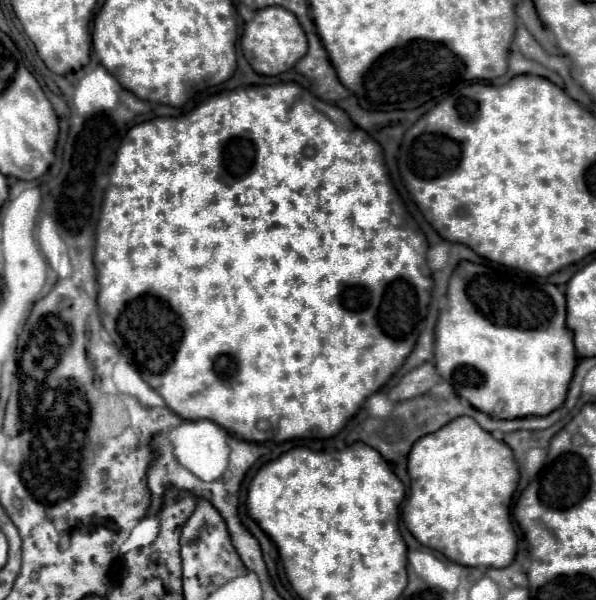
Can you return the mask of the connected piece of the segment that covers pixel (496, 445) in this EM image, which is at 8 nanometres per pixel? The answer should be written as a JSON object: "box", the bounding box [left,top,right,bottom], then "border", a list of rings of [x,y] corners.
{"box":[403,416,519,568],"border":[[[459,416],[413,444],[409,452],[409,476],[411,494],[403,506],[403,520],[423,546],[463,566],[505,568],[513,562],[517,554],[517,534],[511,524],[511,496],[519,482],[519,472],[513,452],[505,442],[495,440],[471,416]]]}

